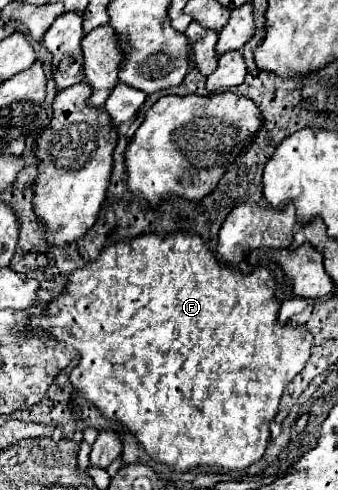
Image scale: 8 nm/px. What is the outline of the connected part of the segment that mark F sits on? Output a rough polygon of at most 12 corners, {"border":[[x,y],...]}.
{"border":[[193,234],[107,246],[47,332],[175,472],[263,458],[313,336]]}

